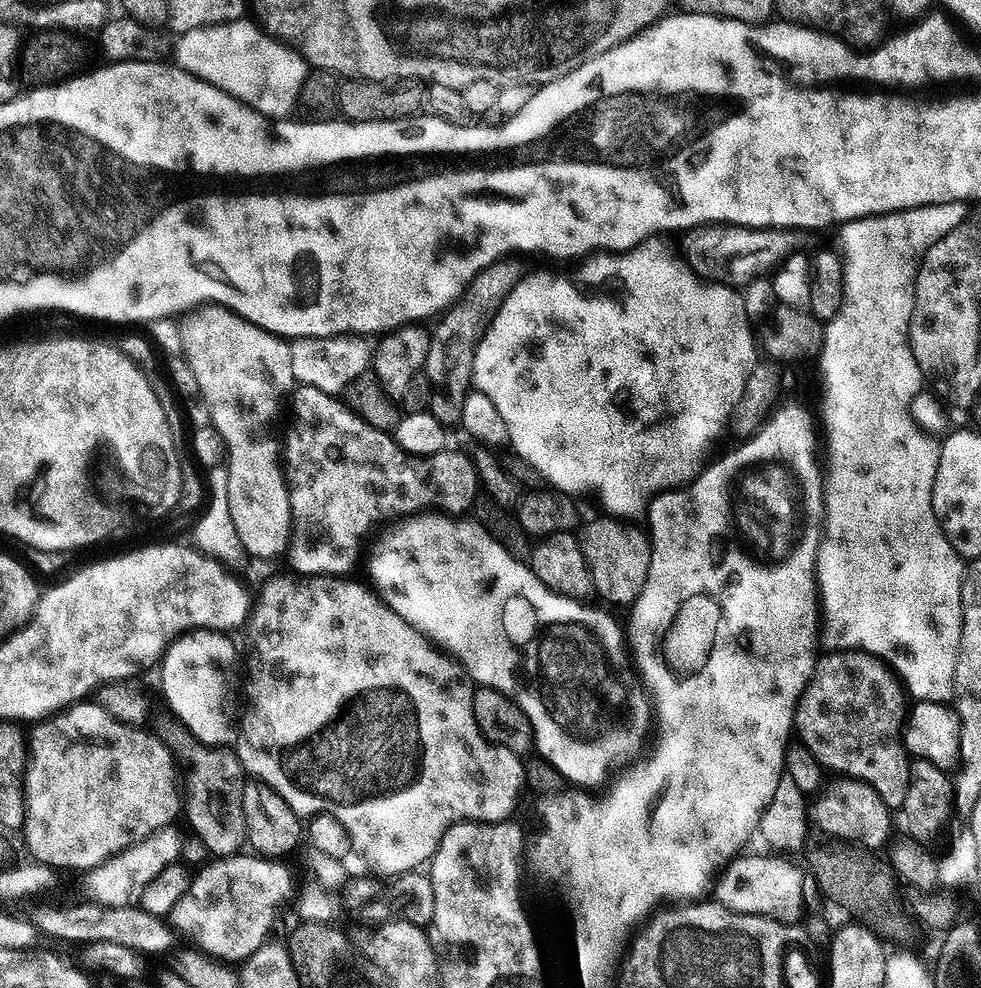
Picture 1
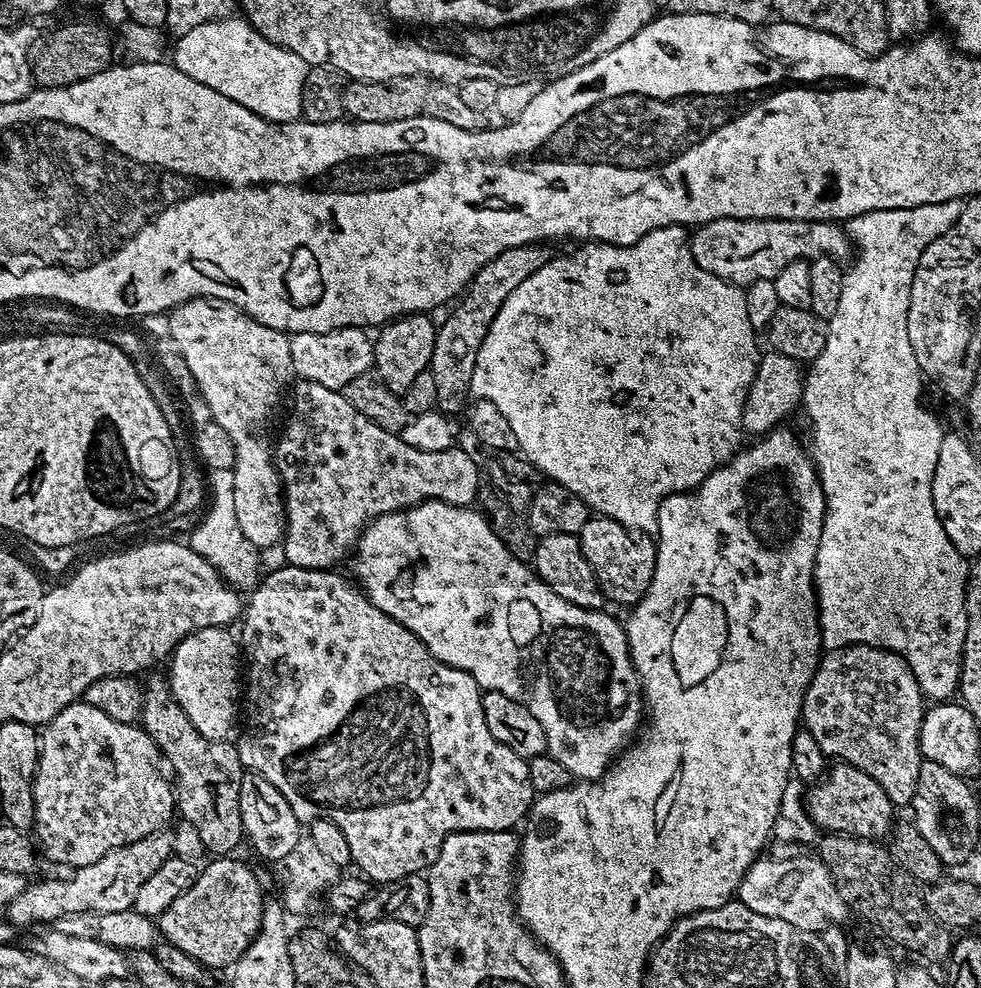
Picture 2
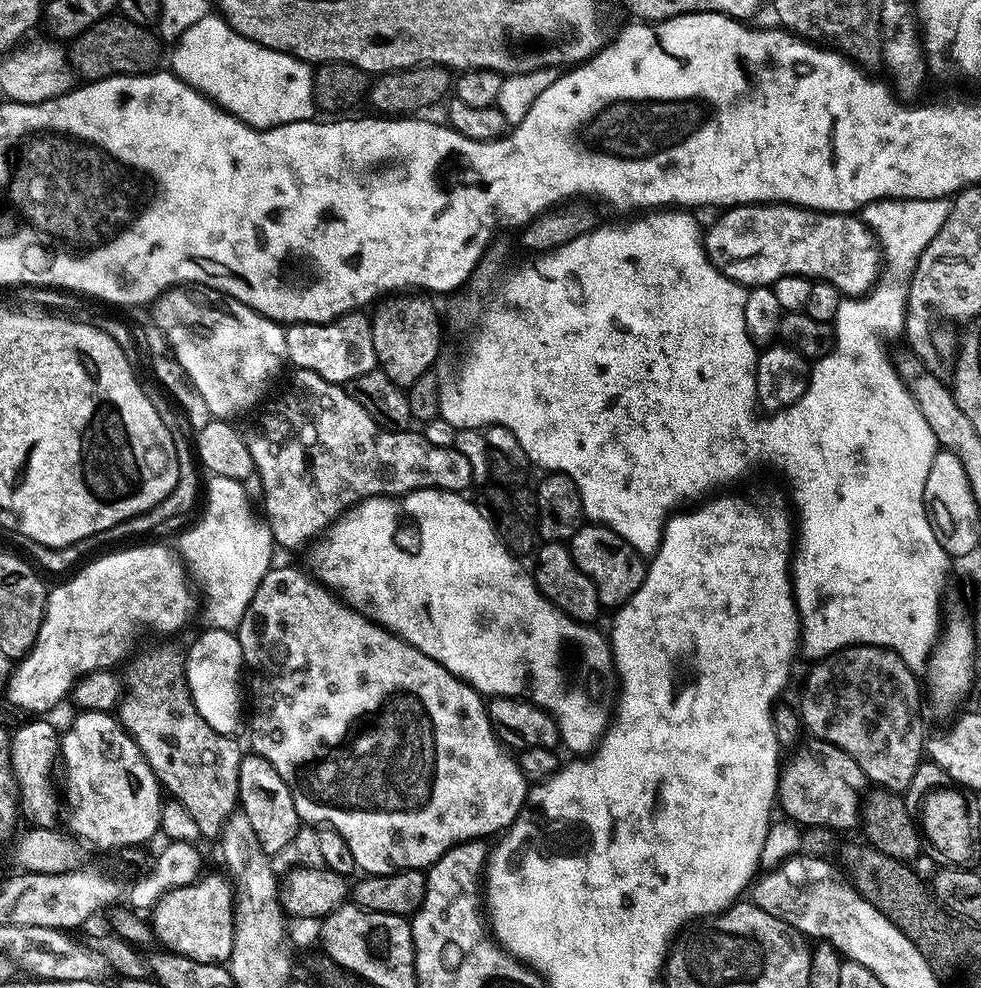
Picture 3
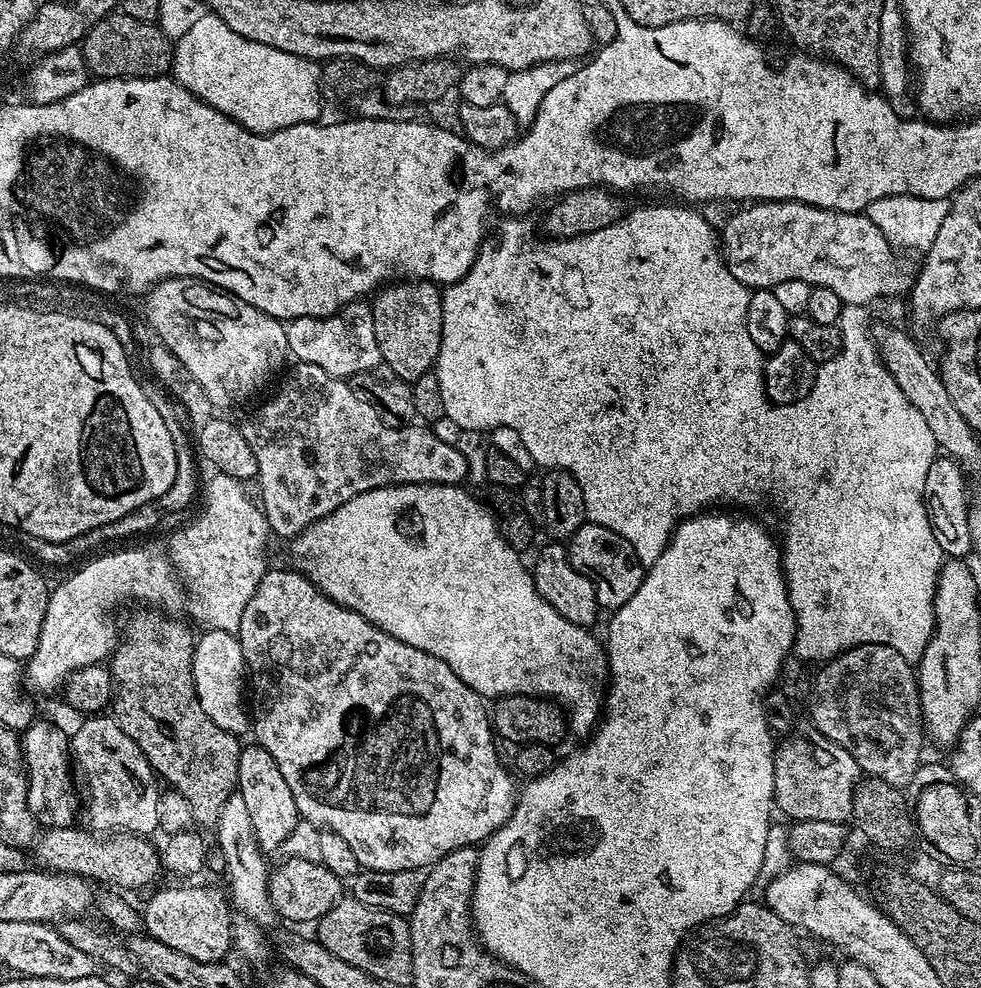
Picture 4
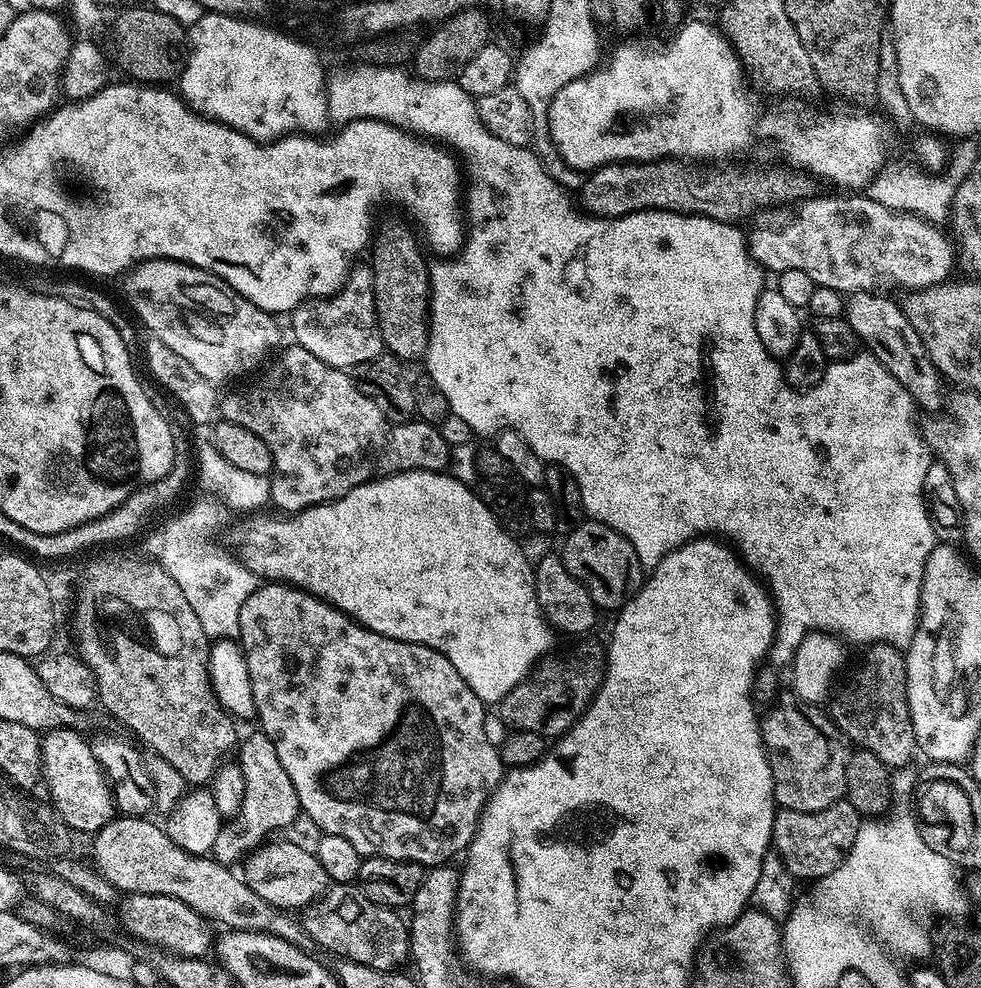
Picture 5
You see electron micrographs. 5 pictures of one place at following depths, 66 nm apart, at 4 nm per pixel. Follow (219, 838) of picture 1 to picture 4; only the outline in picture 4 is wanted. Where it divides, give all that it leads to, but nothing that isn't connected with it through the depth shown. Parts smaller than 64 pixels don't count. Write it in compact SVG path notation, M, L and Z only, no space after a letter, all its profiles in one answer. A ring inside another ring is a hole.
M145 611L145 616L137 622L136 628L123 633L115 652L110 657L110 669L115 689L110 705L111 715L117 726L121 727L141 748L142 754L152 765L156 776L171 791L182 794L190 802L196 824L205 824L208 830L215 829L226 798L237 791L237 776L241 741L234 733L215 725L199 704L192 677L192 655L195 652L194 633L180 621L168 614Z

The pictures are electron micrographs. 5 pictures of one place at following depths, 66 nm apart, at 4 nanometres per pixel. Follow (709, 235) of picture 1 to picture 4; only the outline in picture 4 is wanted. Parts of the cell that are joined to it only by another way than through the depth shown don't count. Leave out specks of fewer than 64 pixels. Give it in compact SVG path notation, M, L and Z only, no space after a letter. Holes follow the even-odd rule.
M766 200L763 202L752 202L741 208L744 209L741 212L734 213L724 224L724 236L722 232L722 255L730 272L750 290L772 290L778 282L783 282L787 279L801 279L811 286L826 286L830 290L834 290L834 294L838 294L838 298L842 298L845 305L848 306L868 306L871 300L876 300L879 296L888 296L891 292L907 293L909 291L914 279L913 269L903 268L896 261L895 254L897 255L897 253L894 251L893 245L888 243L880 227L866 214L819 208L814 204L803 204L797 200Z

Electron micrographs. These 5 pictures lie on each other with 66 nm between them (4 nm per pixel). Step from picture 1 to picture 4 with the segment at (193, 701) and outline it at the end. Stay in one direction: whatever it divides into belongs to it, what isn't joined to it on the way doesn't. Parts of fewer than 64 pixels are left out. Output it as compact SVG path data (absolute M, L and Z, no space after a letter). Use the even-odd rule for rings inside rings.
M207 629L200 635L195 641L195 652L192 655L192 677L195 678L199 704L215 725L242 736L249 731L251 719L246 709L247 664L240 639L235 633L222 630Z

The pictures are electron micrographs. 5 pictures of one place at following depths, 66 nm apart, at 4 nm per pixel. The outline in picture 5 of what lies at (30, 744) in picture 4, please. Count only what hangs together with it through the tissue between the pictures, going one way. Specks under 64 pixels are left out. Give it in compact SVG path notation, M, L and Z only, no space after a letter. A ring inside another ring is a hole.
M70 727L53 728L43 735L40 745L41 777L46 782L50 806L57 819L63 821L71 831L84 832L90 836L115 817L115 801L111 787L91 750L91 743Z

